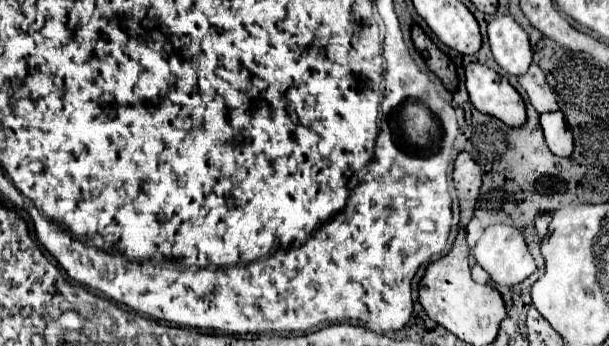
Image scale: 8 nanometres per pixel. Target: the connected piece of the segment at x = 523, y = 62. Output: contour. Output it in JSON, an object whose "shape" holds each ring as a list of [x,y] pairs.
{"shape":[[[494,17],[488,23],[490,49],[496,63],[510,75],[524,75],[532,63],[528,33],[512,17]]]}

